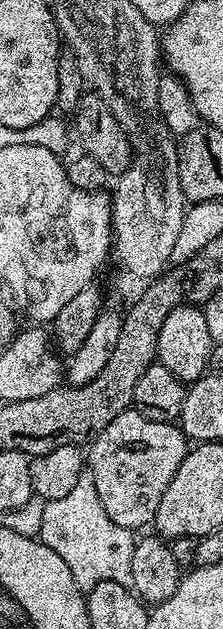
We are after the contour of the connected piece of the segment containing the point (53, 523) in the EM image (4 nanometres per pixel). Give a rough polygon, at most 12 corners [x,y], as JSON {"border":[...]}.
{"border":[[89,471],[46,502],[39,540],[82,591],[133,583],[134,532]]}

